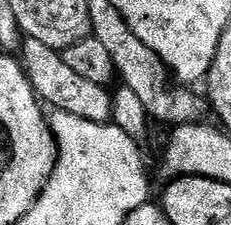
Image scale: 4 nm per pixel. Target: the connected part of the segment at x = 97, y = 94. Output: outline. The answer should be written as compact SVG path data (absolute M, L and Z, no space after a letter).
M25 38L19 47L19 58L29 83L33 85L33 91L46 107L71 112L71 116L83 116L83 120L109 122L112 119L113 94L106 87L86 80L67 64L63 64L60 50L47 48L47 44L34 38Z

